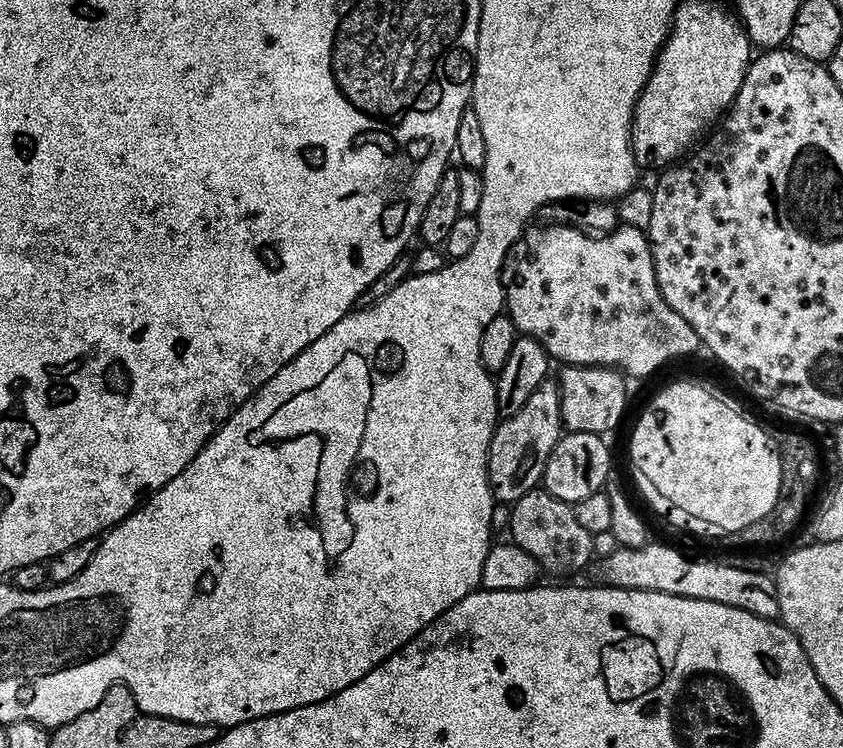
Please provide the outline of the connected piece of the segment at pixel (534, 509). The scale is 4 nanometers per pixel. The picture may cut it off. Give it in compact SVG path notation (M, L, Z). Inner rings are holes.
M532 490L527 496L515 501L513 508L516 509L512 512L513 538L511 539L531 556L536 550L534 542L540 542L540 556L536 559L536 563L543 571L545 568L548 572L580 572L591 562L594 538L586 530L586 526L578 522L573 505L555 500L543 490L537 490L537 492ZM558 542L560 542L560 548L558 548Z

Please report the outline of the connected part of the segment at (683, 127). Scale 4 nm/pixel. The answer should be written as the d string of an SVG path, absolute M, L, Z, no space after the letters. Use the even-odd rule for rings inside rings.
M684 2L677 8L668 43L658 57L658 63L640 97L640 103L636 105L632 121L632 143L637 161L661 160L664 166L679 161L689 151L687 148L695 142L696 135L700 131L711 133L735 105L748 77L748 70L754 63L754 45L748 37L747 27L733 16L712 4Z

